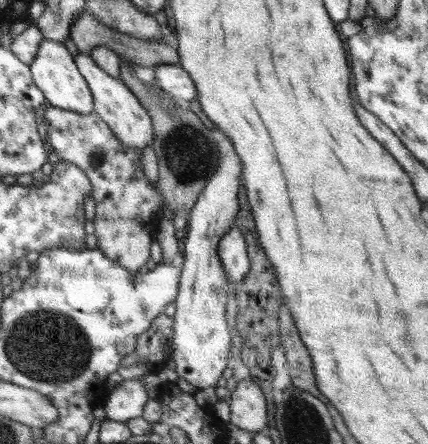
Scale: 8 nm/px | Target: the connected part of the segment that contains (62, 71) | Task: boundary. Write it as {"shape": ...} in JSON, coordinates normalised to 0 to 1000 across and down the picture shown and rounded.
{"shape":[[[103,88],[79,135],[68,144],[77,185],[119,236],[192,259],[217,252],[217,221],[194,171],[182,160],[173,128],[150,97]]]}

